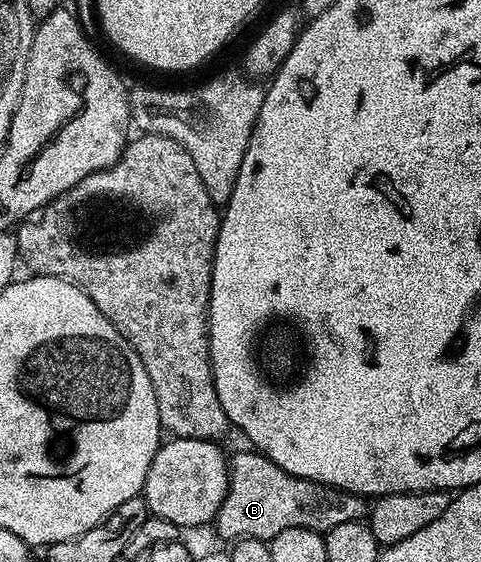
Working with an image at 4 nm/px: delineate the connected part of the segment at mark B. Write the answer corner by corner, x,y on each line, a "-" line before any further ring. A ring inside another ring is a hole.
247,452
231,454
228,463
226,499
214,522
215,530
225,542
235,543
242,539
269,542
278,531
286,531
286,527
306,527
326,534
338,527
338,523
359,521
365,516
365,498
356,493
295,477
279,469
264,454

